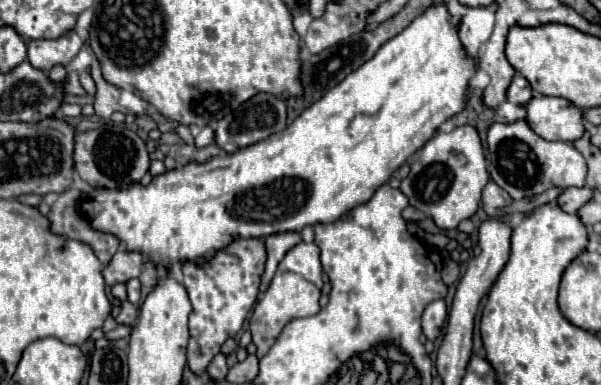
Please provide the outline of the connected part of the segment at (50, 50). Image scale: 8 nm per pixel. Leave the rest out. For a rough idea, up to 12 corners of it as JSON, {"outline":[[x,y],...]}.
{"outline":[[70,31],[60,39],[28,45],[28,61],[40,71],[66,67],[82,49]]}

